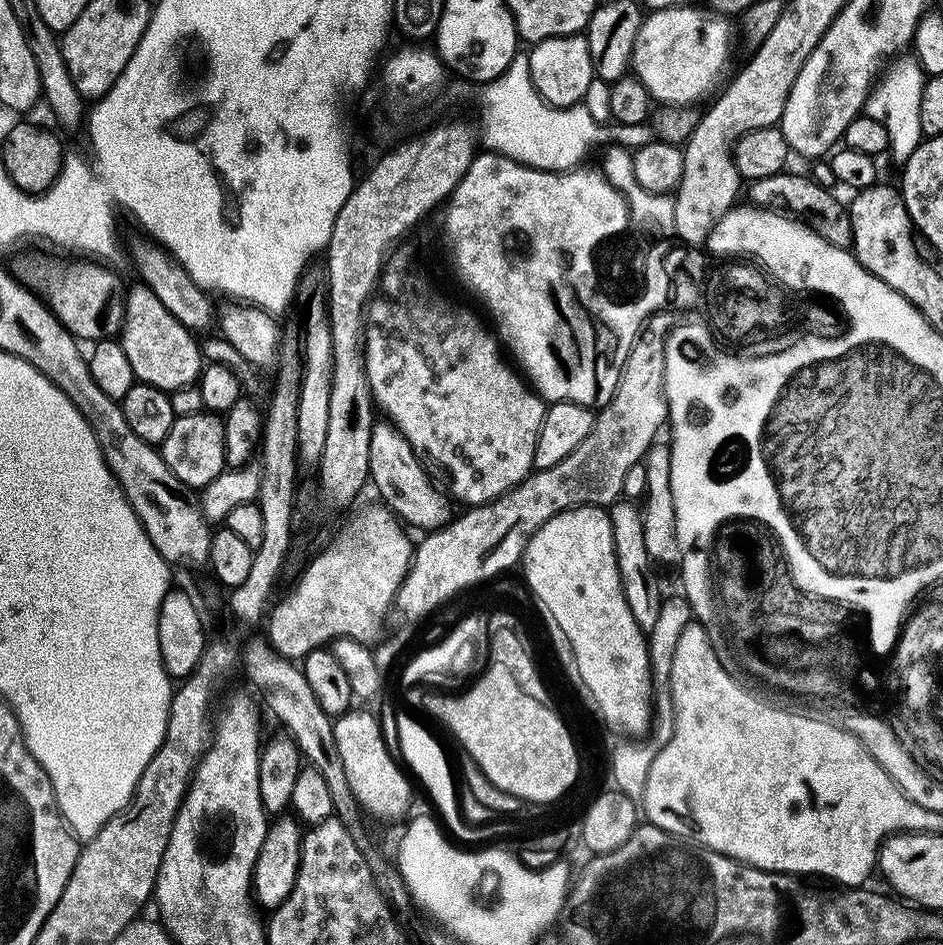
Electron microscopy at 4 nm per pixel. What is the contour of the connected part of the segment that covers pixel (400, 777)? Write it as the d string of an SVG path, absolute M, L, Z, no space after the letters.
M353 710L335 721L335 731L338 754L346 768L350 790L361 809L369 817L377 816L380 820L402 819L412 808L413 781L406 775L397 757L388 753L388 744L384 741L384 732L379 722L368 712Z

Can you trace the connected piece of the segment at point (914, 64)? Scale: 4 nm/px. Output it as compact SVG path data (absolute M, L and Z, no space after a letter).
M916 58L899 60L897 59L891 65L893 68L889 72L887 69L883 73L882 79L873 87L871 95L866 100L868 103L866 115L874 122L886 126L890 156L897 160L897 165L903 166L910 158L910 154L914 154L914 150L918 150L918 146L925 139L920 111L922 110L922 90L926 83L926 73Z

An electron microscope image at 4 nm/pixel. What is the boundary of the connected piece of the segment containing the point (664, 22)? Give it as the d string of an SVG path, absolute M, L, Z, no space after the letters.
M667 8L661 12L652 12L643 21L637 42L633 46L631 71L650 90L653 101L660 106L687 108L696 106L699 100L717 95L720 83L725 83L728 63L732 60L732 24L731 19L719 14L700 12L695 8Z

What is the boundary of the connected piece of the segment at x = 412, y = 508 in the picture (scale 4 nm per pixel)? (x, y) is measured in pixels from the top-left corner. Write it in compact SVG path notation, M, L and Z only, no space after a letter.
M390 422L377 423L372 429L370 446L370 475L385 507L410 528L431 534L448 527L455 519L453 501L437 490L425 470L418 453L410 446L404 435Z

